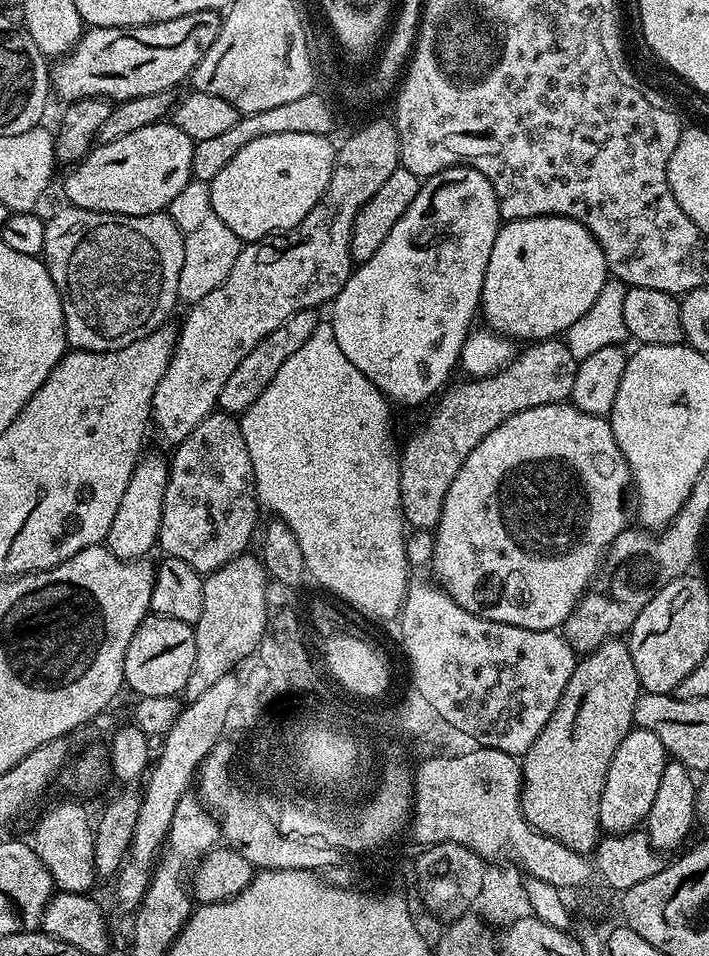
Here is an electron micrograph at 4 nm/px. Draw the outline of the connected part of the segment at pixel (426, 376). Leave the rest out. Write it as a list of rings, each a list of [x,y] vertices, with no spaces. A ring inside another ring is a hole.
[[[463,166],[442,170],[438,174],[427,177],[421,183],[418,194],[414,194],[414,202],[410,202],[406,214],[402,214],[402,218],[398,218],[398,222],[394,222],[394,230],[390,230],[390,234],[386,234],[386,242],[382,242],[382,246],[378,246],[374,258],[359,265],[353,271],[352,277],[348,279],[343,290],[336,295],[335,300],[331,301],[330,323],[334,330],[334,338],[338,338],[338,346],[342,346],[342,354],[346,354],[346,358],[350,358],[350,362],[354,362],[354,366],[358,366],[358,370],[362,370],[362,374],[366,374],[366,378],[370,378],[370,382],[374,382],[374,386],[380,393],[388,397],[393,405],[424,404],[428,399],[431,401],[449,383],[447,380],[452,376],[452,367],[455,369],[459,365],[462,346],[466,342],[469,332],[473,331],[472,319],[475,316],[477,319],[480,312],[482,282],[486,278],[490,250],[494,250],[494,238],[498,238],[501,223],[500,203],[494,194],[494,186],[490,186],[490,182],[481,172]]]

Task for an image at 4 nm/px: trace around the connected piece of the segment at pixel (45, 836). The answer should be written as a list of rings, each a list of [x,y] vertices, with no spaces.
[[[72,800],[54,805],[37,822],[30,843],[61,893],[88,894],[93,891],[91,888],[98,883],[94,870],[94,824],[91,819],[88,821],[88,812],[82,805]]]

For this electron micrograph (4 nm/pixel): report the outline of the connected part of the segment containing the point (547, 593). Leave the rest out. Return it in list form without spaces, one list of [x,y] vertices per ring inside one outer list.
[[[570,402],[534,406],[530,410],[522,410],[502,426],[490,430],[474,450],[462,462],[462,470],[454,474],[454,482],[450,482],[450,490],[446,490],[446,498],[442,502],[442,518],[434,529],[432,542],[432,563],[435,583],[444,589],[446,595],[454,598],[462,610],[470,610],[478,618],[486,618],[490,622],[502,622],[510,626],[522,626],[526,630],[551,632],[559,629],[574,610],[574,606],[584,597],[588,585],[601,571],[600,559],[608,552],[608,547],[624,532],[624,491],[630,488],[628,463],[614,438],[611,423],[603,416],[586,414],[575,408]]]

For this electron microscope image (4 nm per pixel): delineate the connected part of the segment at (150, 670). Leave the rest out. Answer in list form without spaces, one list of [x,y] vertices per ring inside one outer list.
[[[150,614],[134,630],[130,646],[126,650],[124,683],[141,696],[180,696],[194,670],[196,653],[196,629],[186,622]]]

